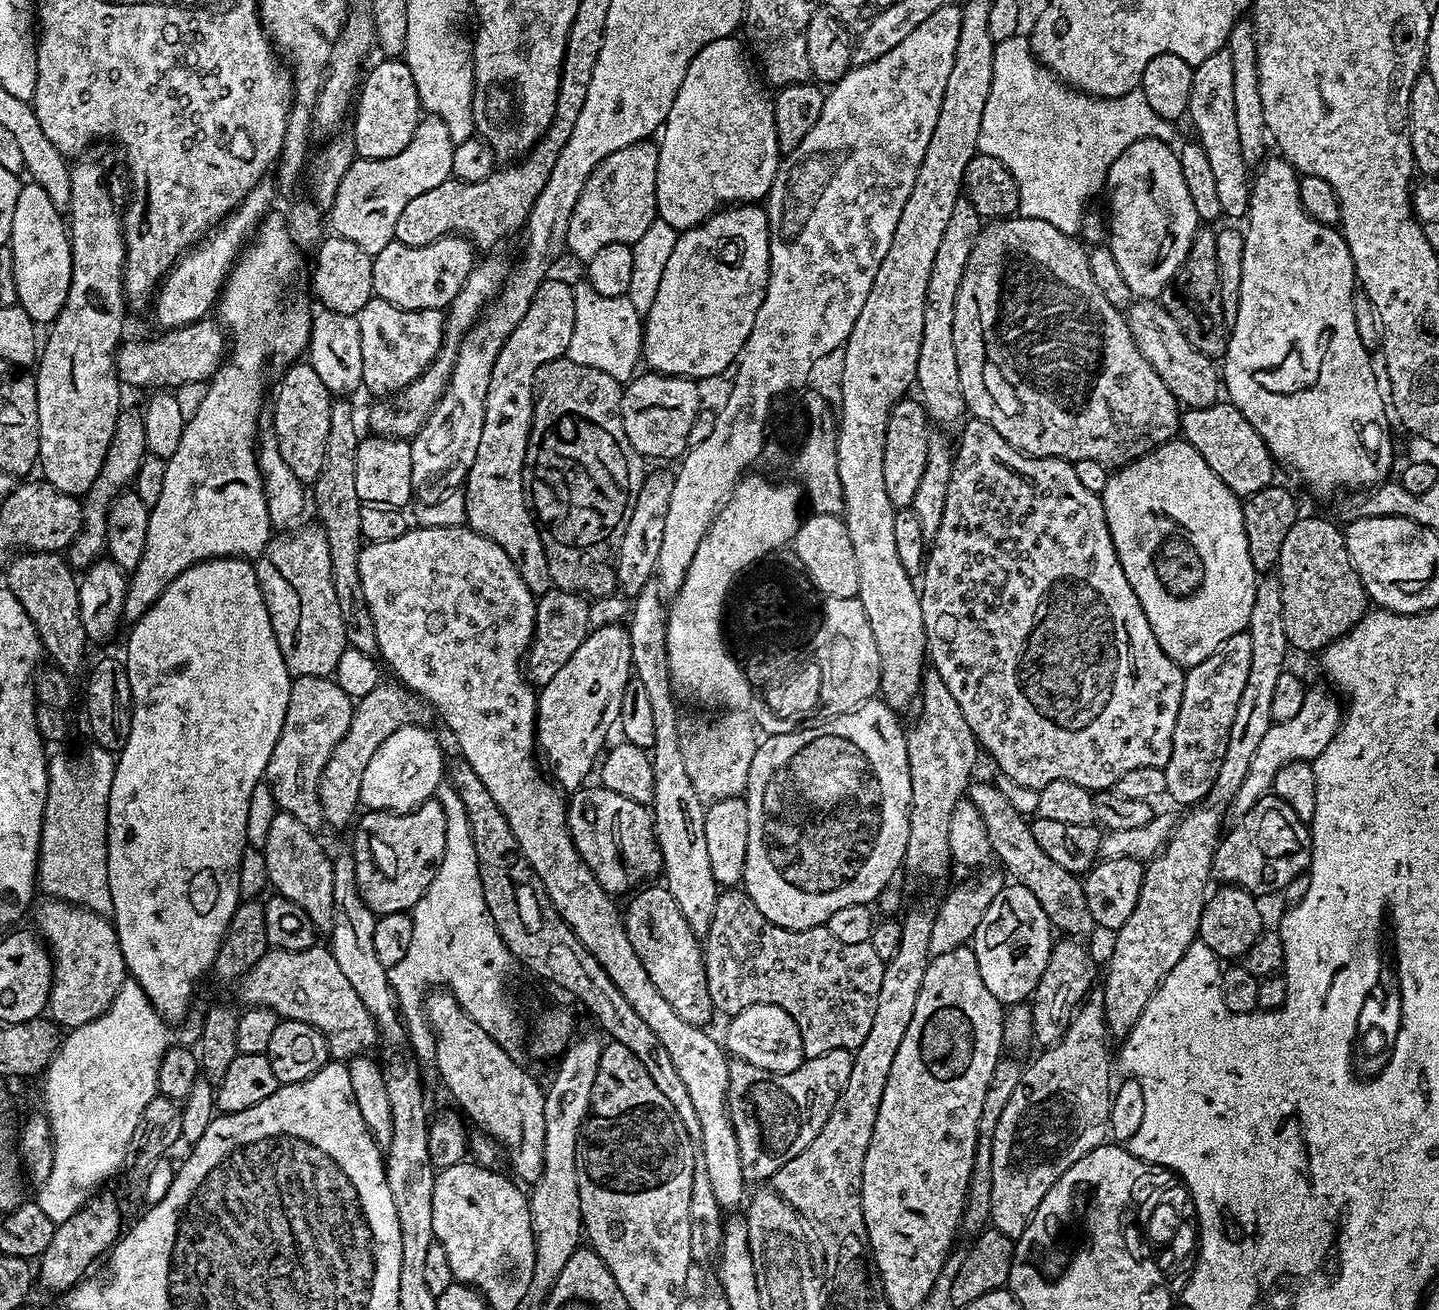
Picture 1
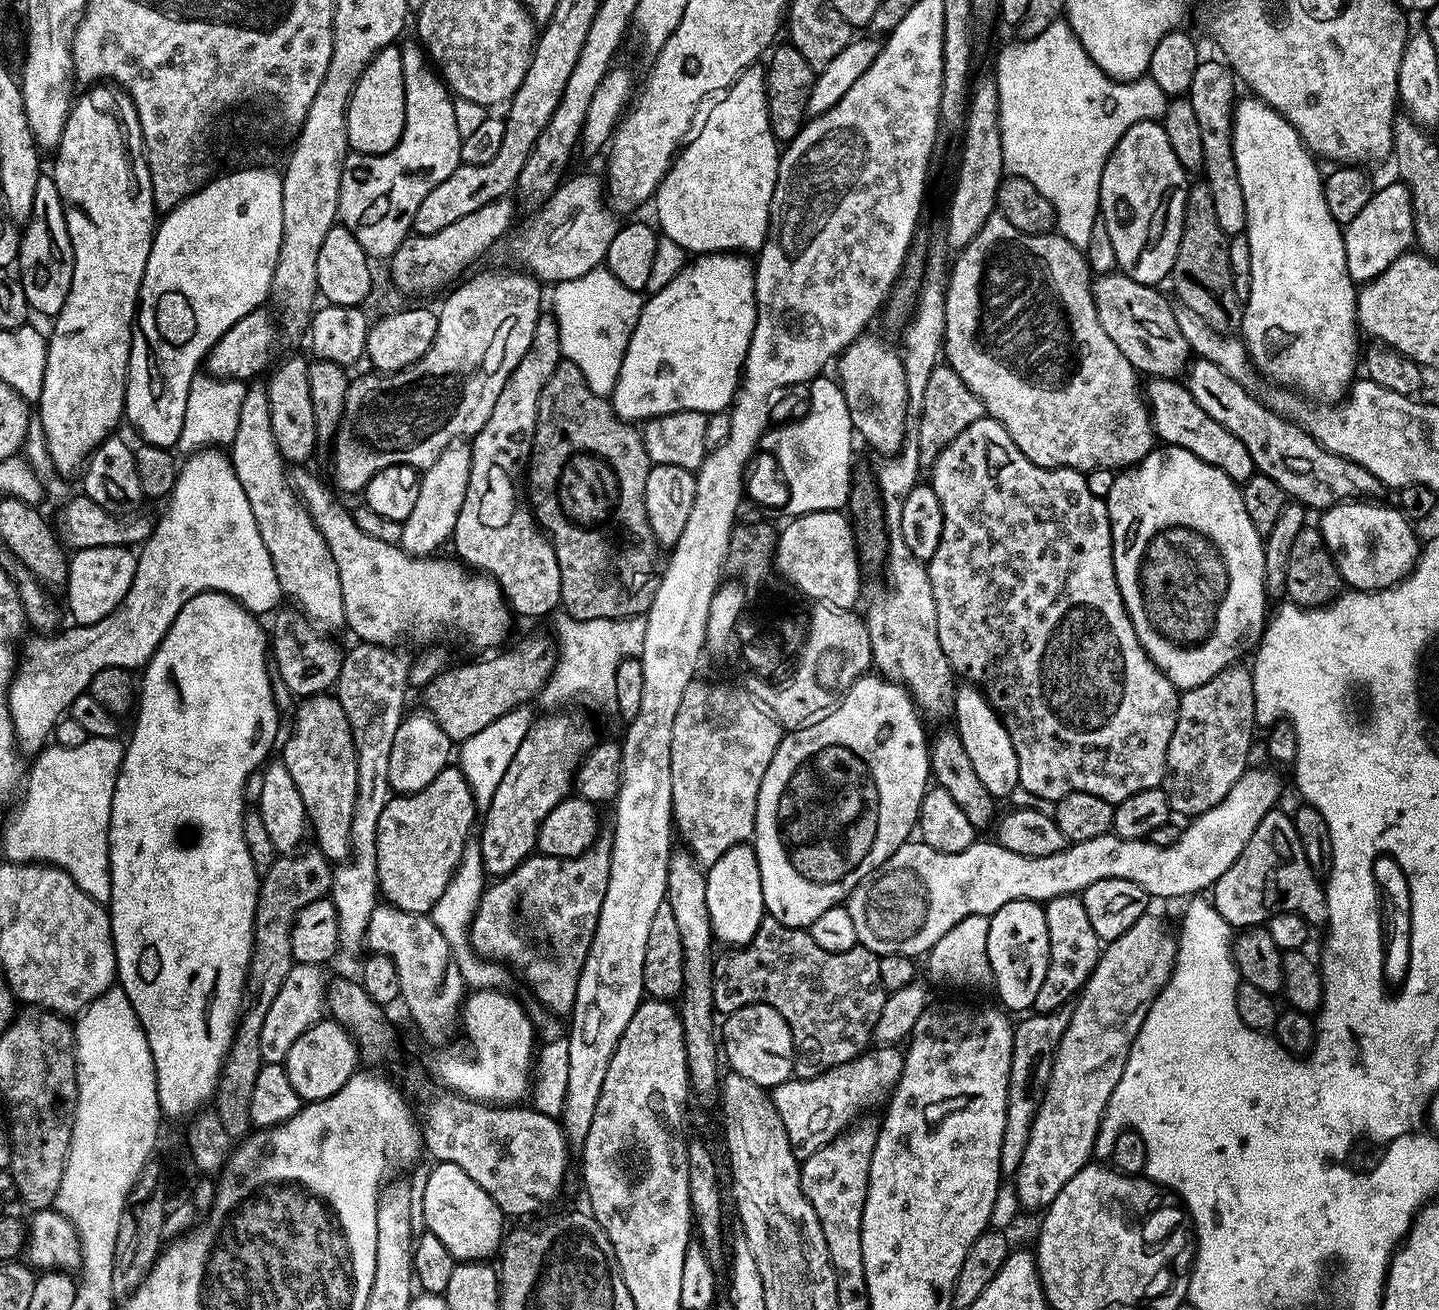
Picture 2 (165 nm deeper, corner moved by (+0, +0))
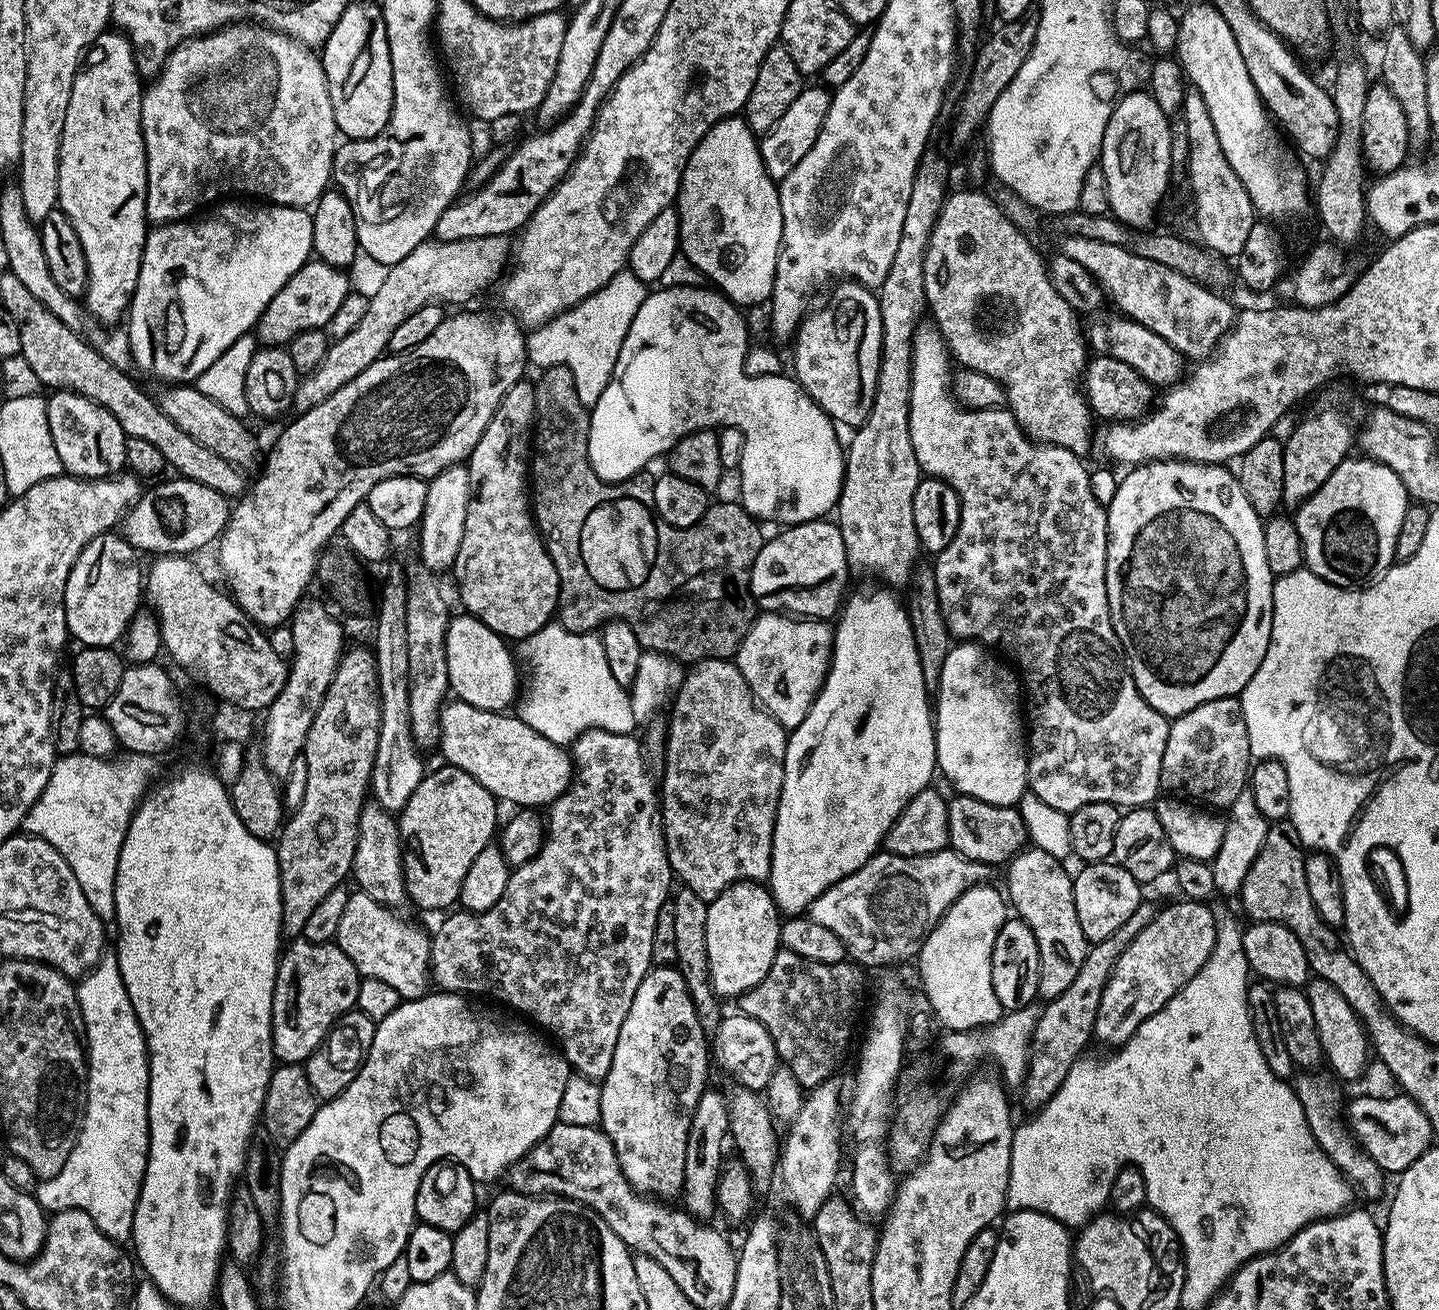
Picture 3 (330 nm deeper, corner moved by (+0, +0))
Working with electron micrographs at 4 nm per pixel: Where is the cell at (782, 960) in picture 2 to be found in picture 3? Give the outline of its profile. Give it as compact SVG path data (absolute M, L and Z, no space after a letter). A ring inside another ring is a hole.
M781 947L774 958L774 966L770 966L770 974L766 974L766 978L762 978L762 982L758 986L750 989L746 995L739 997L739 1011L752 1019L757 1019L772 1036L772 1041L776 1047L776 1054L779 1063L783 1067L792 1071L794 1078L805 1088L809 1090L818 1086L820 1082L834 1074L841 1065L844 1064L844 1055L848 1052L848 1043L852 1040L852 1027L856 1024L856 1015L860 1012L860 995L864 992L864 972L865 969L855 962L841 962L839 964L827 964L826 962L810 962L810 958L802 958L802 954L794 954L790 950Z

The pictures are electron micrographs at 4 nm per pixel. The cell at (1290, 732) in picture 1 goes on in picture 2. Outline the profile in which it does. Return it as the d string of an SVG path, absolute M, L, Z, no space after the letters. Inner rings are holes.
M1265 766L1245 771L1242 778L1210 810L1195 817L1192 824L1180 837L1176 844L1168 844L1163 848L1160 844L1151 844L1151 839L1123 840L1121 836L1109 834L1090 838L1086 842L1069 843L1058 854L1049 856L1023 856L1014 854L1014 850L1006 850L991 839L977 839L969 848L961 852L939 852L922 842L906 842L881 868L875 869L864 883L858 885L849 894L846 907L850 919L854 922L857 945L870 950L875 956L909 956L923 957L962 918L967 916L987 916L991 918L995 912L1002 910L1006 902L1015 900L1034 900L1047 902L1056 896L1074 896L1082 894L1094 882L1102 882L1106 878L1122 878L1126 882L1134 882L1142 886L1149 897L1184 896L1192 898L1203 890L1211 889L1213 884L1234 866L1238 854L1250 842L1254 830L1258 830L1258 822L1267 812L1273 811L1280 800L1280 776L1271 767Z

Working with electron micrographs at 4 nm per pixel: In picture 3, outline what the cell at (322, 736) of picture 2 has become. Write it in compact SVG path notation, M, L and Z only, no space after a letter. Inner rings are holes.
M375 802L365 803L360 812L360 833L356 843L356 853L352 863L351 879L356 879L355 887L359 891L366 893L374 902L389 906L400 906L396 904L409 903L408 890L404 885L404 863L402 862L402 846L400 845L400 826L397 817L391 812L387 812L383 806Z

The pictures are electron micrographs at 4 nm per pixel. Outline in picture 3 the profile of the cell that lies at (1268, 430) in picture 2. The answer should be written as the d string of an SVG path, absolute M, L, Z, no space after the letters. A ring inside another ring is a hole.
M1115 314L1109 320L1096 320L1086 328L1086 343L1093 353L1101 356L1113 356L1118 362L1126 362L1126 366L1134 366L1142 378L1146 378L1153 386L1171 386L1179 384L1186 375L1186 357L1177 348L1170 346L1166 338L1158 338L1154 330L1146 330L1138 322L1128 319L1123 314Z

